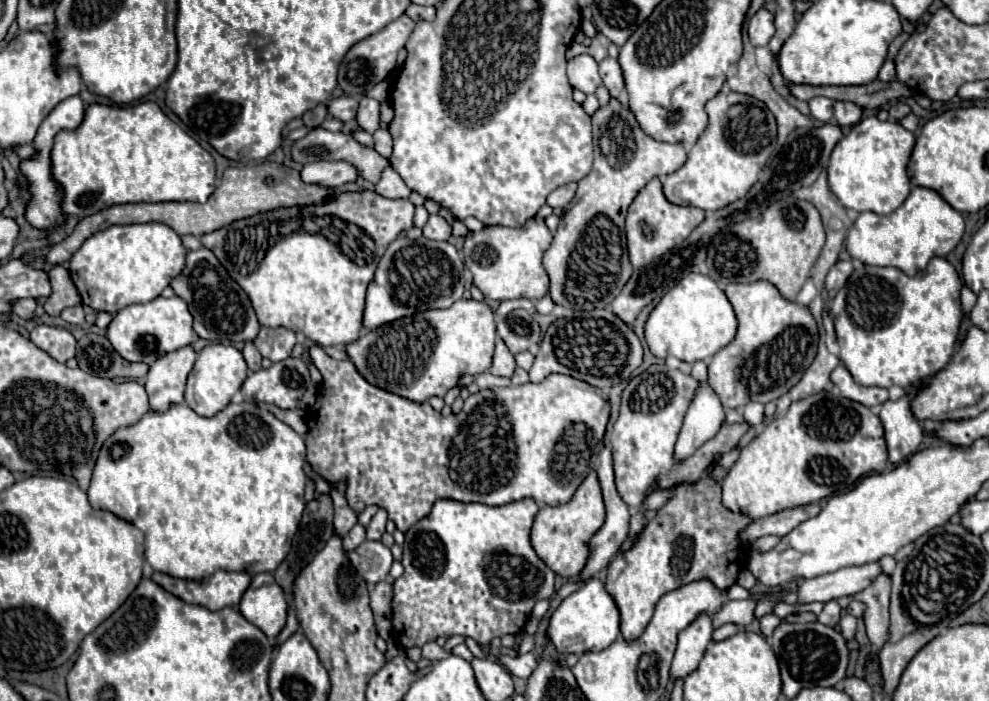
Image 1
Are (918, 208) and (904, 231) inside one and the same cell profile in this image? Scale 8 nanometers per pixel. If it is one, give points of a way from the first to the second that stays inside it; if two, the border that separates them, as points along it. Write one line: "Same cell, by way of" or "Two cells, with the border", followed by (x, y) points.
Same cell, by way of (912, 220)

